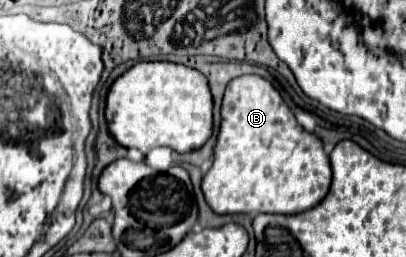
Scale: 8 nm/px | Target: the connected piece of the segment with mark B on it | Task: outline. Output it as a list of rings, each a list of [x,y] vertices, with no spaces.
[[[259,75],[233,79],[223,95],[221,127],[213,147],[213,165],[201,181],[207,205],[219,213],[301,213],[315,207],[329,191],[331,165],[317,135],[307,133],[279,95],[279,91]]]

